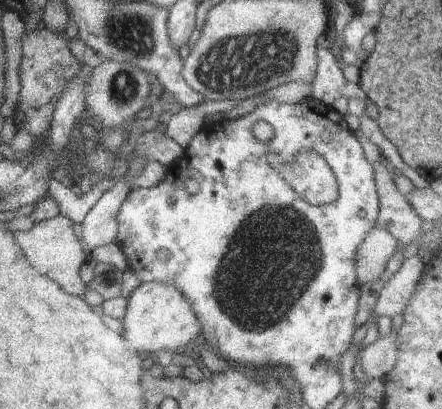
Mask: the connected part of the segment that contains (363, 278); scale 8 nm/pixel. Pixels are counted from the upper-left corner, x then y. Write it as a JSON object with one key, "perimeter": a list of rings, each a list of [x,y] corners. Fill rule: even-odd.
{"perimeter":[[[375,226],[361,242],[356,255],[355,271],[360,284],[378,280],[398,247],[396,238],[387,230]]]}

